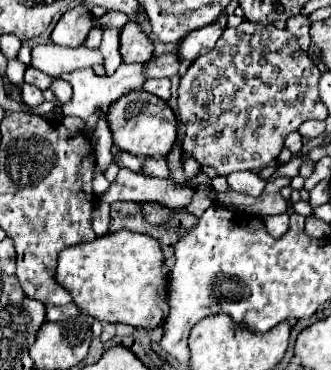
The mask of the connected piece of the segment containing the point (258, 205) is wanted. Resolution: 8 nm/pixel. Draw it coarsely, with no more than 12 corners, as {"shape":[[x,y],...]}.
{"shape":[[288,177],[266,185],[256,198],[234,189],[216,191],[208,183],[212,203],[250,215],[286,213],[280,189]]}

